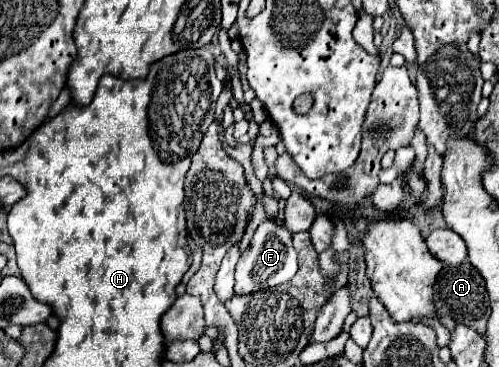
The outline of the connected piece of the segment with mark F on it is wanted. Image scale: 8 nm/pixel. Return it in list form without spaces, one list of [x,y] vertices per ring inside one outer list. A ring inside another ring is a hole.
[[[266,220],[256,228],[248,250],[242,252],[242,256],[236,264],[234,294],[246,296],[246,294],[252,294],[258,290],[266,290],[266,288],[284,284],[284,282],[292,280],[296,270],[298,270],[298,264],[296,264],[296,250],[292,246],[292,232],[284,226],[278,226],[274,220]]]

